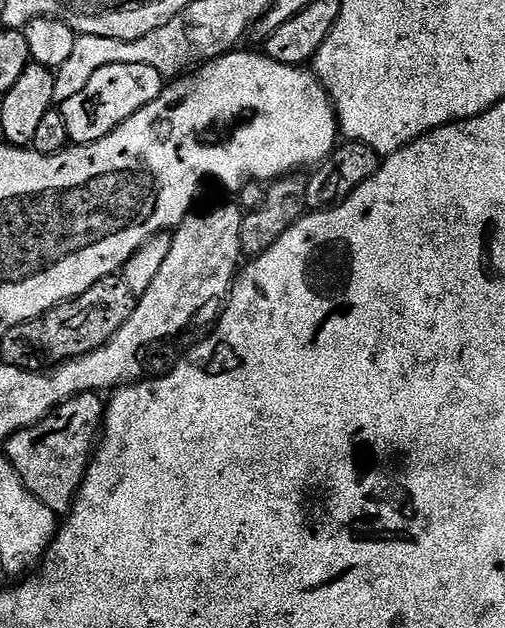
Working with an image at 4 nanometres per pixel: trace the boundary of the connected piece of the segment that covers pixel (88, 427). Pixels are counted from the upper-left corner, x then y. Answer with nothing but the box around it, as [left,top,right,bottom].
[2,392,105,514]

